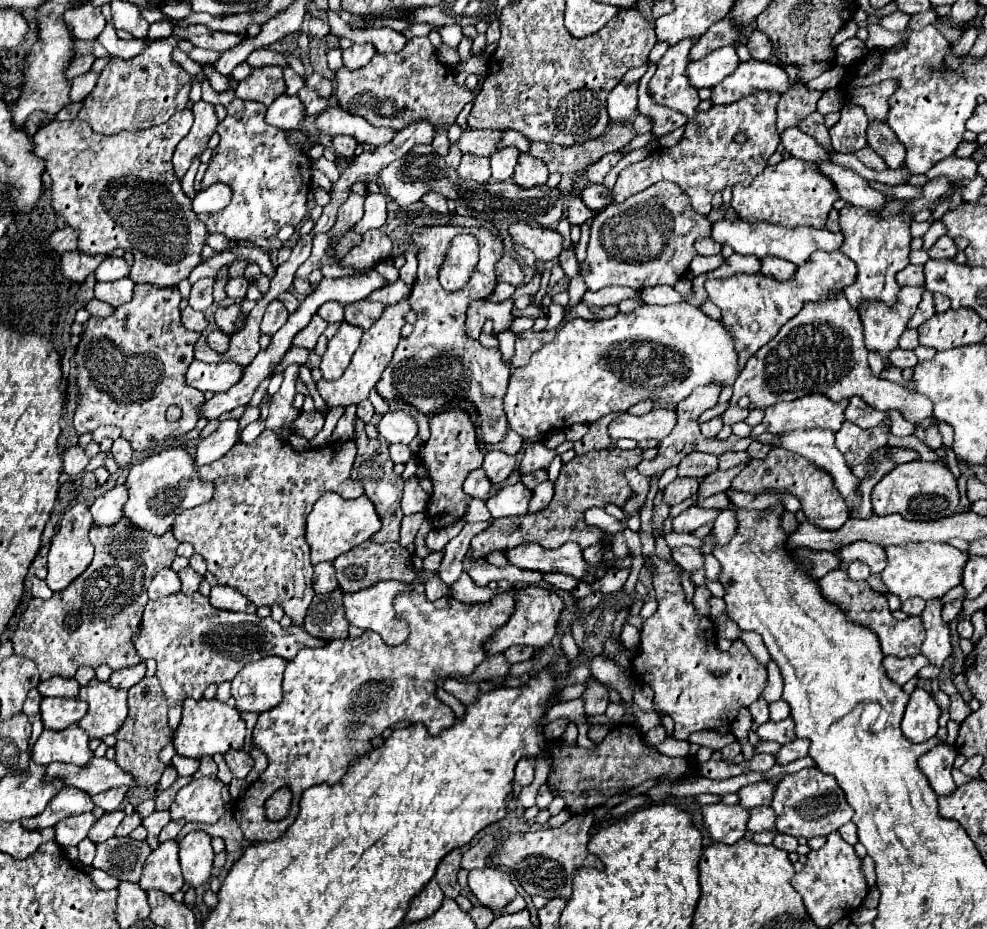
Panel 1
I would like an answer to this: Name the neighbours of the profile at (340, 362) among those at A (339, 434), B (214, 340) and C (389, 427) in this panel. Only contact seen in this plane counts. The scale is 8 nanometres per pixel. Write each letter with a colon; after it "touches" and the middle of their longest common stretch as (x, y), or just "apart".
A: apart
B: apart
C: apart

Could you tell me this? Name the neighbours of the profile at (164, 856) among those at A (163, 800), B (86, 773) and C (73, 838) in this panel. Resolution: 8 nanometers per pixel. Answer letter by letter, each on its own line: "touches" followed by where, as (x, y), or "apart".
A: apart
B: apart
C: apart

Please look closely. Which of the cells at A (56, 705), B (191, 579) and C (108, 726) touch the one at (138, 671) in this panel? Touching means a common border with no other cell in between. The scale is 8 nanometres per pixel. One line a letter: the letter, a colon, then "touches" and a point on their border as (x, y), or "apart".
A: apart
B: apart
C: touches (116, 687)

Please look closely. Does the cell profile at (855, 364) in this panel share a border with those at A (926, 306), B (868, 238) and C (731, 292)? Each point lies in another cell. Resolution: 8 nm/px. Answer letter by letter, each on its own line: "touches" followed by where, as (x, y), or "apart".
A: apart
B: touches (849, 302)
C: touches (790, 319)

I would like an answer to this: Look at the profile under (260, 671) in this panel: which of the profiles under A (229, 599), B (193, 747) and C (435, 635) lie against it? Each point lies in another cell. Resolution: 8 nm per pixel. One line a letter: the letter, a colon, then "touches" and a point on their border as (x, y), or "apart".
A: apart
B: touches (236, 708)
C: touches (281, 689)

